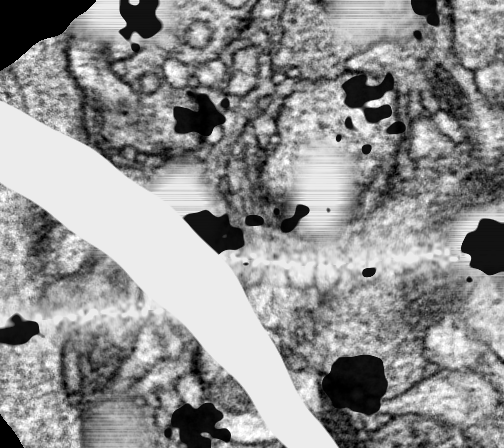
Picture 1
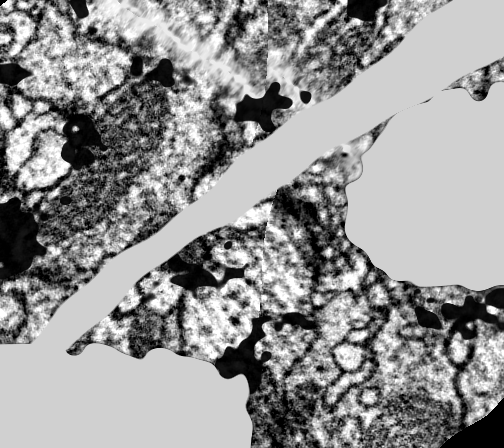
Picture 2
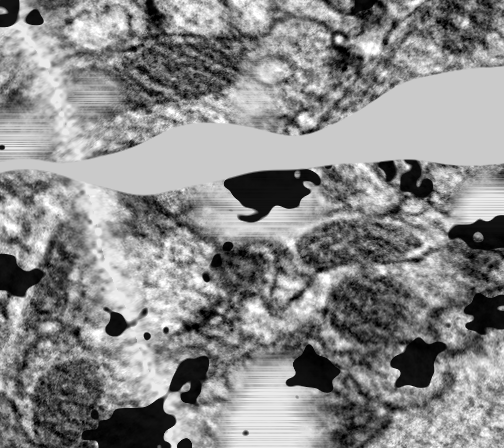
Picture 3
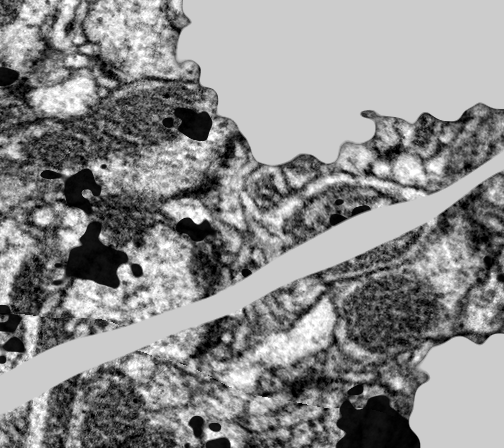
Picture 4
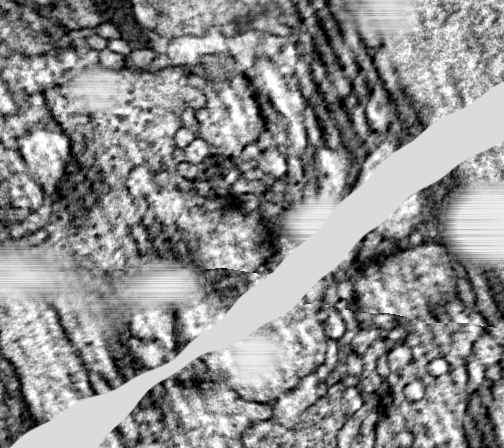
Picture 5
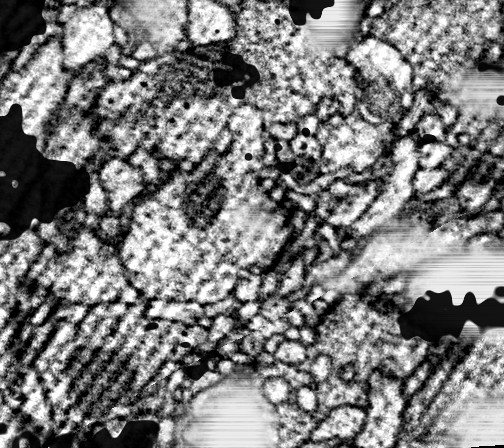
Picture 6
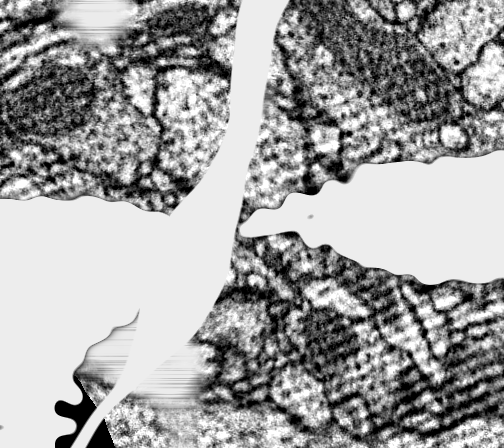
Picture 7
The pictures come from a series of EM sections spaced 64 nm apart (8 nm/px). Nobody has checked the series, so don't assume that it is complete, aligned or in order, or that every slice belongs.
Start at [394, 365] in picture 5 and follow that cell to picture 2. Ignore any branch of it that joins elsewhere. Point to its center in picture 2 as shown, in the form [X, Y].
[379, 295]

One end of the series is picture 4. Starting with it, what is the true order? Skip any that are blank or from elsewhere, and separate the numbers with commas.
4, 2, 3, 7, 1, 6, 5

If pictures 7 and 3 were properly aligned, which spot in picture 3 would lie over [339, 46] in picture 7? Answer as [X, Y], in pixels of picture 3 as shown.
[127, 100]

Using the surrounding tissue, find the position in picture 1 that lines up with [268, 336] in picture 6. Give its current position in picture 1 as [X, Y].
[236, 72]

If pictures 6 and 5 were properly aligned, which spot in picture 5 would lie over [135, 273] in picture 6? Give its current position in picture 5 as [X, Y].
[242, 389]

